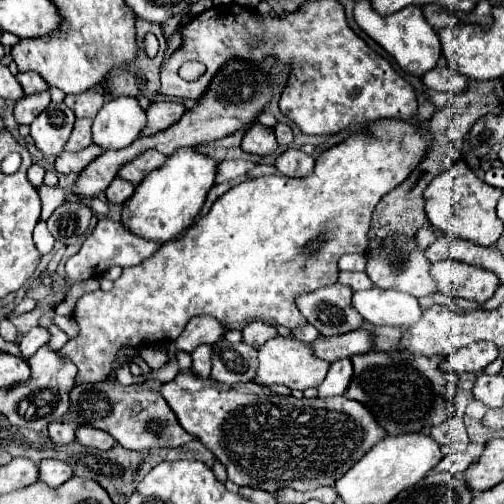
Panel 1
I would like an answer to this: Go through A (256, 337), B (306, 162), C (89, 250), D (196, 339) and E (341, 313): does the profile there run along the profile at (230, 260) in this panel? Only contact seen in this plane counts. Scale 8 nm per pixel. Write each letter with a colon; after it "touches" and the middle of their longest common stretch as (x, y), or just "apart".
A: touches (259, 320)
B: touches (301, 176)
C: touches (144, 259)
D: touches (202, 314)
E: touches (307, 292)

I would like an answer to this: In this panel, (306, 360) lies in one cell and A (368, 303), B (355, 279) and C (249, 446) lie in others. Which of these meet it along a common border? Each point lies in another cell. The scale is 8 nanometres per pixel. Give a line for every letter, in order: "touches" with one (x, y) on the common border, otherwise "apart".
A: apart
B: apart
C: touches (260, 383)

